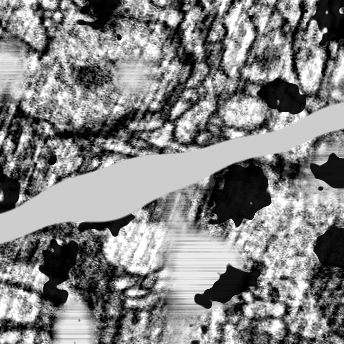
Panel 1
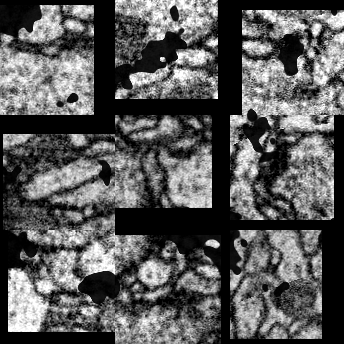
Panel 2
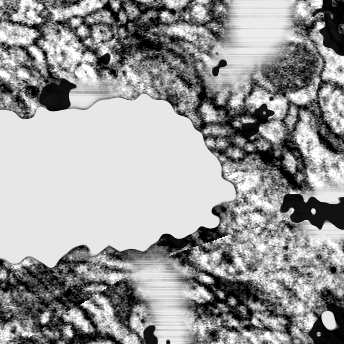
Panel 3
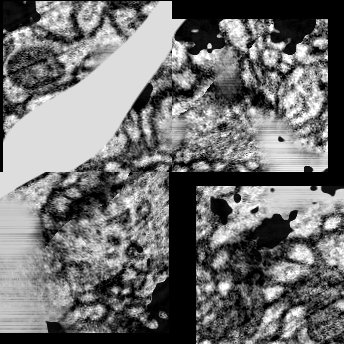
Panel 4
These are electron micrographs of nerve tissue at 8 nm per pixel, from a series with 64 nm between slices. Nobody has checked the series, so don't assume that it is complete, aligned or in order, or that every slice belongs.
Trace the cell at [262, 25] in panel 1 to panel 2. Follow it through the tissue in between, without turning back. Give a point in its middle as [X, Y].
[258, 254]

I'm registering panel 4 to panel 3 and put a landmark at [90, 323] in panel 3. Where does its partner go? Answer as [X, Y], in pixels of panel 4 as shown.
[287, 326]

